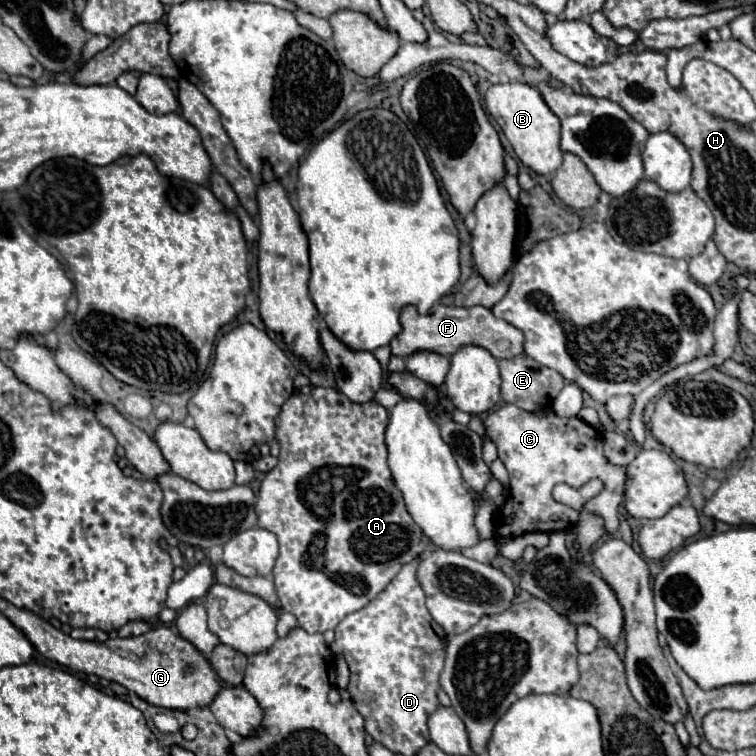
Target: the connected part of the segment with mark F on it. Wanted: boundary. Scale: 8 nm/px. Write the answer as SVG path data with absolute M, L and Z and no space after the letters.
M436 305L426 315L418 315L414 307L406 307L402 317L402 333L390 341L392 353L398 357L408 357L414 351L436 351L440 355L452 357L464 345L478 345L492 353L494 359L514 359L524 355L524 333L512 327L504 319L494 317L486 307L448 307Z

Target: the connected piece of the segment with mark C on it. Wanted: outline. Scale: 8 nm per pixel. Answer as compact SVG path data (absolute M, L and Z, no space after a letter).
M502 405L500 409L492 411L486 419L484 425L488 429L488 437L496 443L498 447L498 457L502 459L502 463L508 469L510 475L510 495L506 499L506 503L496 511L496 541L498 543L508 543L520 535L524 535L526 531L558 531L558 529L566 529L570 523L578 523L580 513L568 505L558 503L552 497L552 489L558 483L566 483L574 489L580 489L582 485L586 485L590 479L598 477L604 481L604 489L592 497L590 501L584 503L584 509L600 515L604 519L604 529L608 535L612 535L614 531L618 531L620 527L620 519L618 519L618 507L624 499L624 489L626 489L626 467L620 465L612 465L602 449L602 435L588 423L584 423L578 417L572 419L564 419L558 415L534 415L522 409L516 409L516 405Z

